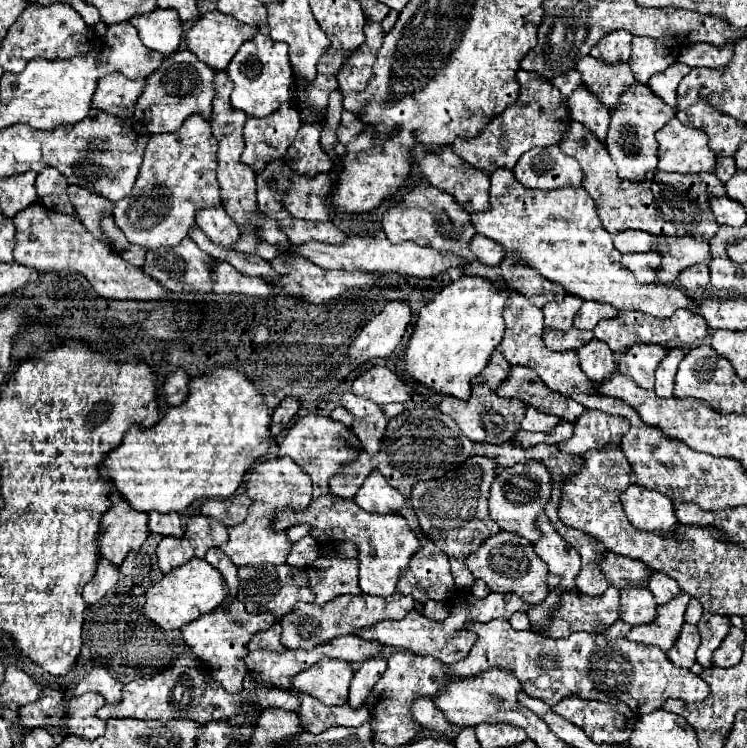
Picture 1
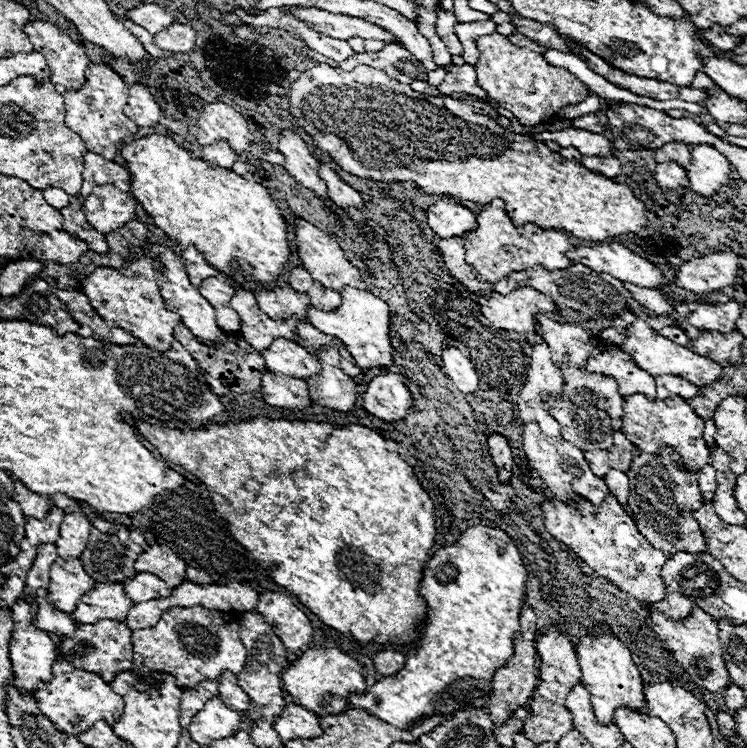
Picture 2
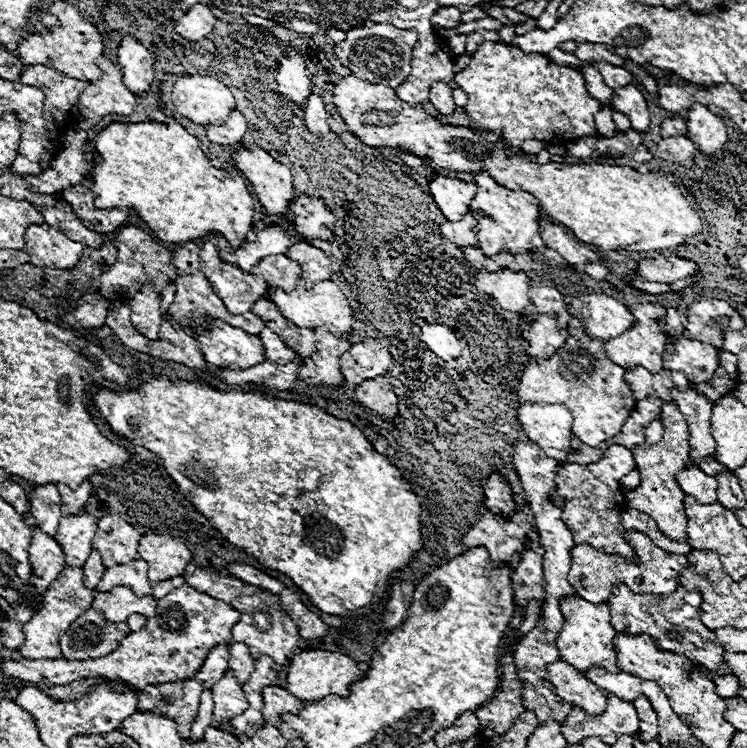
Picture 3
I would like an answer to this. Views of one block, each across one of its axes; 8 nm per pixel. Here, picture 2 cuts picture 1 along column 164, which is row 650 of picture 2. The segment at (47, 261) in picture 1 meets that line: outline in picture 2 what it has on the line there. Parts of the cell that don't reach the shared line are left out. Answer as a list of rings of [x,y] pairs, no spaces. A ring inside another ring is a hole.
[[[264,592],[258,598],[256,610],[266,622],[272,622],[276,626],[276,632],[280,634],[288,652],[298,654],[306,648],[306,644],[314,640],[312,622],[290,598],[276,592]]]

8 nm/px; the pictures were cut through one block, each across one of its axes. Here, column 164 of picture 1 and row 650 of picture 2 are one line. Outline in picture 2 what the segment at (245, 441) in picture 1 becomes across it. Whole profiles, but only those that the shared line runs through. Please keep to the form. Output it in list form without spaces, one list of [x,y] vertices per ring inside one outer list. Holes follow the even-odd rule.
[[[472,526],[468,528],[458,540],[456,544],[452,546],[444,546],[440,548],[426,564],[426,570],[422,574],[422,582],[420,582],[420,594],[426,598],[426,604],[428,604],[428,610],[426,610],[426,622],[422,624],[420,628],[420,640],[416,644],[416,648],[406,656],[406,666],[396,672],[394,676],[380,676],[380,680],[370,686],[366,690],[366,694],[350,694],[348,696],[348,704],[350,708],[356,708],[356,710],[364,710],[368,712],[370,716],[376,716],[380,720],[384,720],[386,724],[392,724],[396,728],[402,728],[402,730],[408,730],[416,720],[420,718],[426,718],[426,716],[434,716],[434,714],[452,714],[452,710],[462,710],[466,706],[470,706],[474,700],[478,698],[484,698],[486,694],[490,694],[492,690],[492,678],[496,674],[496,670],[500,666],[506,664],[506,660],[512,656],[512,650],[514,650],[514,642],[512,642],[512,636],[516,634],[520,622],[518,622],[518,614],[520,614],[520,606],[522,606],[522,598],[524,598],[524,592],[526,592],[526,568],[522,564],[522,558],[520,558],[520,552],[518,548],[512,544],[510,536],[502,530],[496,530],[496,528],[488,528],[488,526]]]

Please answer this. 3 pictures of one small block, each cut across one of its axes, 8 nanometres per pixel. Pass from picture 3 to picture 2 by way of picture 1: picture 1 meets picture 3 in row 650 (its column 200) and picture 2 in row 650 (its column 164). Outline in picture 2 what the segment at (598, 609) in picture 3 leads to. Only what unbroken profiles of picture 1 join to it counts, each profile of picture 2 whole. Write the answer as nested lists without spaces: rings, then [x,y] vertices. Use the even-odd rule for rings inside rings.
[[[588,634],[582,636],[576,646],[576,656],[580,664],[580,684],[590,692],[592,708],[600,722],[612,722],[612,714],[620,706],[628,706],[628,710],[638,710],[644,706],[644,684],[636,664],[632,662],[632,654],[622,640],[614,634]]]

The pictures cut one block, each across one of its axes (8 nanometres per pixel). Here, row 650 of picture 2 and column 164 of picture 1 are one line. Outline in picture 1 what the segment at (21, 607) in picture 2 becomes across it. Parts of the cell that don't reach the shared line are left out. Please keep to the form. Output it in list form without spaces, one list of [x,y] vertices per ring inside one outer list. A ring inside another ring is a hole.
[[[156,8],[148,16],[134,16],[130,24],[138,28],[140,38],[146,48],[156,50],[164,56],[174,54],[184,36],[184,28],[178,18],[178,12],[170,8],[168,10]]]

